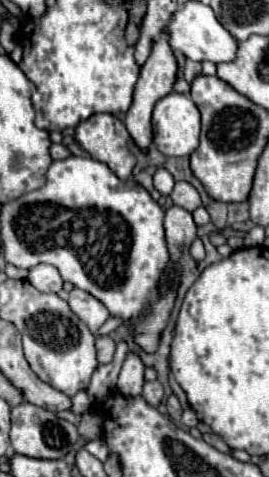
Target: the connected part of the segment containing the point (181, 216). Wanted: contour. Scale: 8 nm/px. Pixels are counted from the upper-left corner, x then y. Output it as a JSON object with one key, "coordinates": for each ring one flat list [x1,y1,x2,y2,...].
{"coordinates":[[172,205,166,211,164,227,166,227,166,241,172,255,172,263,178,263,182,249,196,239,196,223,186,209]]}

